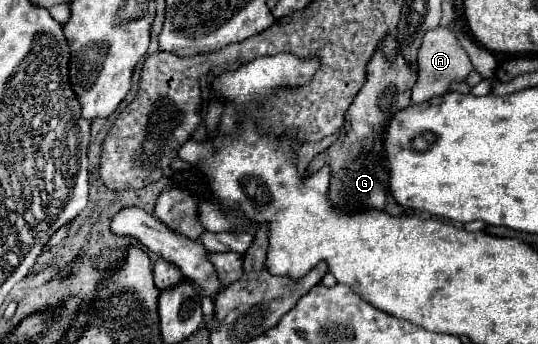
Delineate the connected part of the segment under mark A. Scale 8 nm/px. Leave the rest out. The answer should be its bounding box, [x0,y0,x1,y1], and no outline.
[411,27,473,103]

